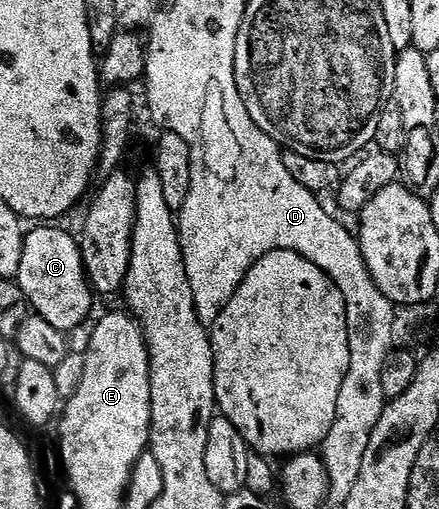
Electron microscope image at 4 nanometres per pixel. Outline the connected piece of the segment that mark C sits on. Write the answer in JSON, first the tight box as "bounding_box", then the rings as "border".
{"bounding_box":[16,224,94,332],"border":[[[38,224],[26,237],[23,260],[16,271],[16,281],[22,286],[33,313],[48,320],[52,328],[73,332],[90,314],[94,306],[92,289],[84,261],[84,250],[66,230],[57,230],[54,224]]]}

